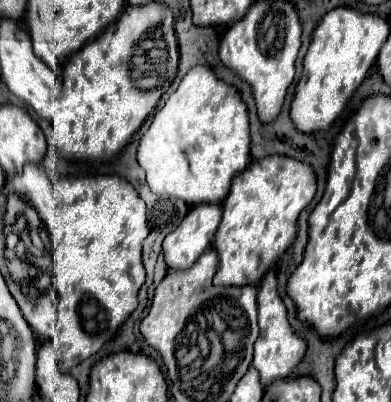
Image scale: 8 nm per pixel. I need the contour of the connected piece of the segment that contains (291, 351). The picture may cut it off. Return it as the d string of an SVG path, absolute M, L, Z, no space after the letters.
M268 272L262 278L262 284L258 284L258 326L260 326L260 336L254 344L254 368L260 372L260 382L264 386L272 384L274 380L282 380L288 378L290 372L294 370L294 366L302 360L304 352L306 352L306 340L300 338L292 324L288 322L288 314L286 314L286 306L282 302L282 298L278 296L278 288L276 288L276 272Z

